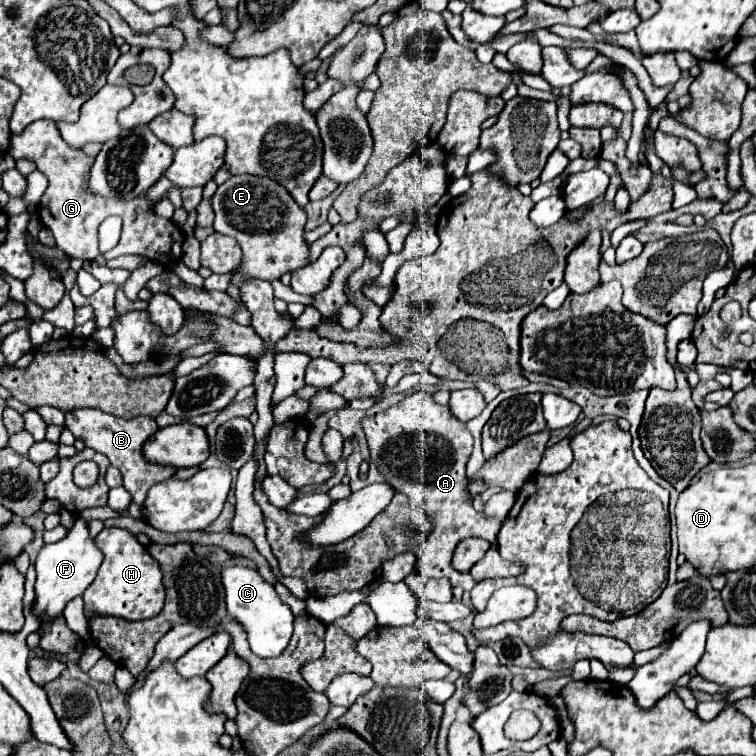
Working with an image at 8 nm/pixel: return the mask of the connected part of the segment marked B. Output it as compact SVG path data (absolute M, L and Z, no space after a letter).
M80 408L80 410L66 412L64 428L68 428L74 434L74 438L82 440L88 448L92 448L96 452L102 452L110 460L110 464L116 466L122 472L124 488L132 494L132 500L136 504L144 502L150 486L154 486L156 482L162 482L162 480L176 474L176 468L152 464L142 454L142 446L144 446L146 438L150 438L158 430L158 424L156 424L154 418L136 416L136 418L126 420L126 418L118 418L118 416L112 416L112 414L94 410L94 408Z

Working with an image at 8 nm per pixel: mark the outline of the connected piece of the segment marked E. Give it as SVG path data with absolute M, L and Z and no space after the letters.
M230 176L222 186L218 186L216 194L212 196L212 208L214 208L214 230L226 236L232 236L238 240L244 252L244 262L242 268L238 270L236 276L232 276L232 284L240 286L244 278L258 278L258 280L278 280L286 272L294 272L298 268L304 268L310 264L310 248L308 242L304 240L304 224L306 224L306 214L304 210L296 204L296 200L280 186L278 182L264 178L264 176Z

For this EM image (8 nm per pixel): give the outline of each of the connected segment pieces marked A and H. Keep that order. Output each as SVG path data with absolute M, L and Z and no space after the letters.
M416 392L390 410L364 418L362 426L368 438L372 460L386 482L394 490L404 492L410 500L410 506L424 508L426 516L432 522L430 536L416 552L416 572L424 578L444 576L452 582L452 586L472 590L476 582L470 574L460 574L452 568L452 554L458 542L462 542L464 538L484 538L490 544L496 544L502 520L486 518L484 514L476 512L472 508L472 500L468 498L466 462L472 452L474 440L468 428L452 416L448 406L436 404L434 398L426 392Z
M104 528L96 536L96 544L104 552L104 562L96 580L82 594L84 612L120 616L126 620L146 620L160 614L166 596L160 564L152 560L136 536L124 528Z

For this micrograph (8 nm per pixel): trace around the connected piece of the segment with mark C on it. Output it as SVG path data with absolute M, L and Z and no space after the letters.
M230 566L222 570L222 582L226 590L228 618L244 626L252 652L260 658L274 658L282 654L282 650L288 646L292 636L294 616L290 608L284 602L280 602L274 586L268 584L256 570L242 566Z

